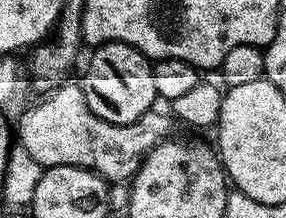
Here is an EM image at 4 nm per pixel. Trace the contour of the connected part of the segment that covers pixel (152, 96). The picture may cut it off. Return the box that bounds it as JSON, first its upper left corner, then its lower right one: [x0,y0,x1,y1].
[82,42,157,124]

